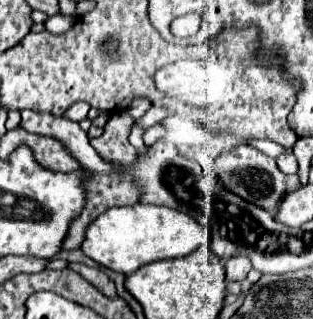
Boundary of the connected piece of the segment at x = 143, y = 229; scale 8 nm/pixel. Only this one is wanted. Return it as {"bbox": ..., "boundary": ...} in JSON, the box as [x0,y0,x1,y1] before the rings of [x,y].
{"bbox":[81,202,211,276],"boundary":[[[139,202],[133,206],[109,208],[97,220],[93,220],[93,224],[87,228],[81,250],[95,262],[129,276],[149,262],[165,258],[183,258],[197,250],[199,246],[210,248],[210,244],[211,236],[208,229],[199,226],[197,220],[191,218],[189,214],[177,212],[167,206]]]}

